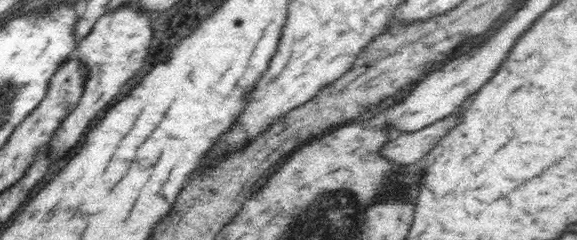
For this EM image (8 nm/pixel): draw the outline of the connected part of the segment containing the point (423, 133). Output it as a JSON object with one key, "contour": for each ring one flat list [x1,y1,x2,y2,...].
{"contour":[[458,111,439,120,418,132,402,133,392,142,388,142,379,152,382,152,384,159,396,160,400,164,416,164,434,148,434,144,456,124]]}

